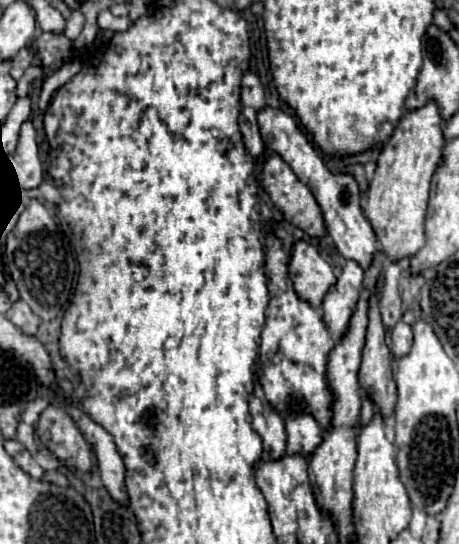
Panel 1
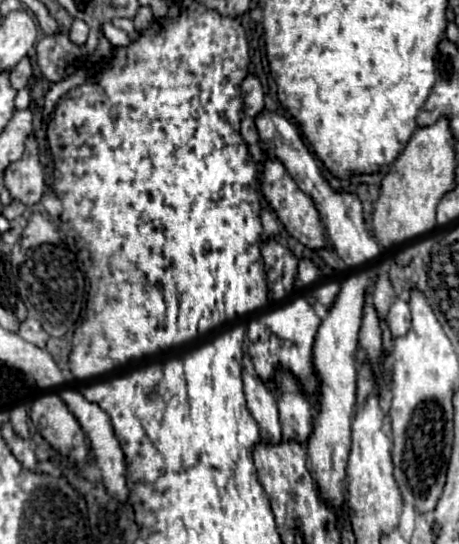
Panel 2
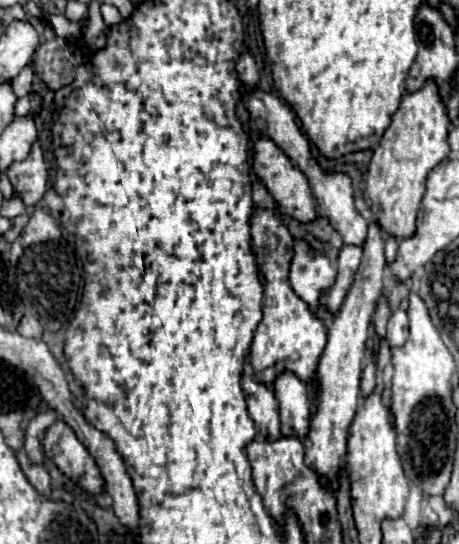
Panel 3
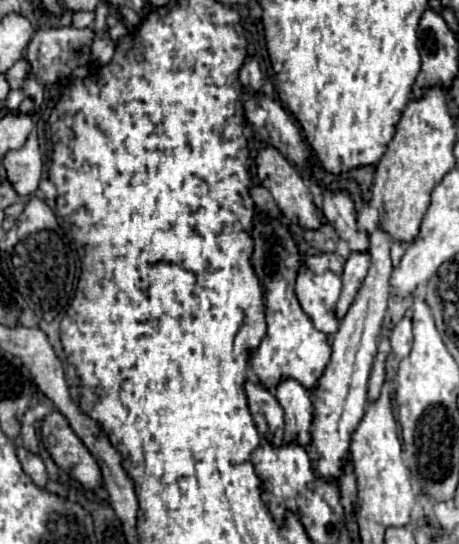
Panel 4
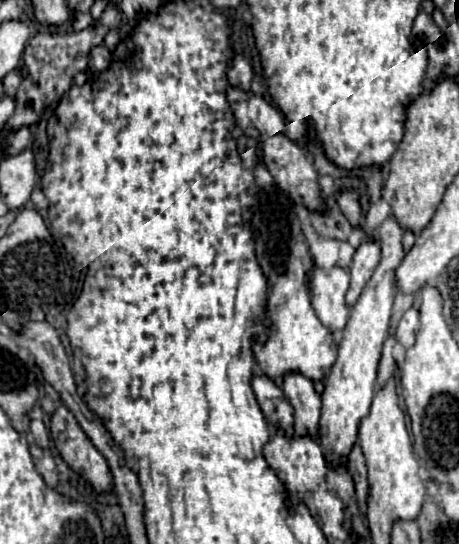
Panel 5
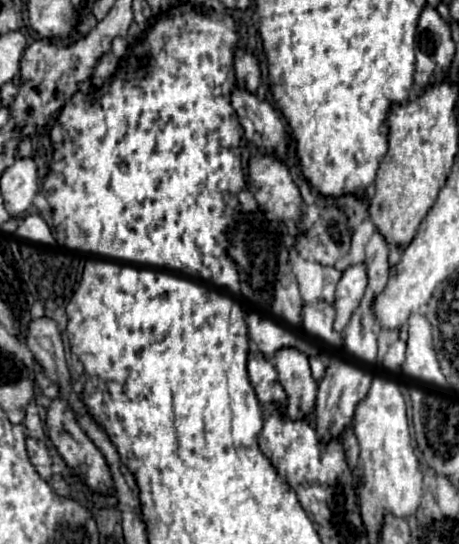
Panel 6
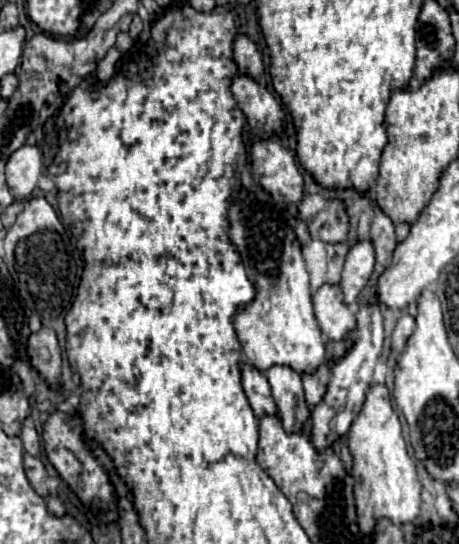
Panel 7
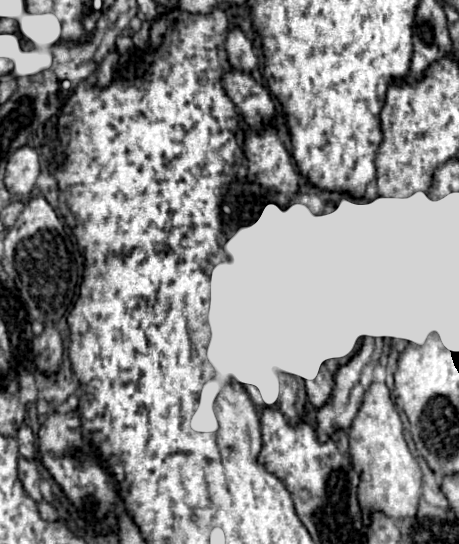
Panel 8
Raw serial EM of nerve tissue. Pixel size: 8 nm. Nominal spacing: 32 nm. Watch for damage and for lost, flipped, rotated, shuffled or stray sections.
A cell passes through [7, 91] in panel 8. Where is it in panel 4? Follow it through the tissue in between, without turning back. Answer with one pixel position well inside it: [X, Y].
[16, 76]

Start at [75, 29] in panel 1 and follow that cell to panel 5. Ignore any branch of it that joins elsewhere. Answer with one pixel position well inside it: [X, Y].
[80, 22]

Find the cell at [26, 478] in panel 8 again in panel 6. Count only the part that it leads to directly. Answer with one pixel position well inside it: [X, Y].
[38, 455]

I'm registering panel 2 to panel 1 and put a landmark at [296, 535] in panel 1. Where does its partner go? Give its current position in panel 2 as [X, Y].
[297, 531]

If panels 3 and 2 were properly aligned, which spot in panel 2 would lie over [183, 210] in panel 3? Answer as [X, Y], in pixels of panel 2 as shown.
[195, 231]

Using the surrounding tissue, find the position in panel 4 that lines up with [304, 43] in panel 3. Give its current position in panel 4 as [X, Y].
[309, 54]

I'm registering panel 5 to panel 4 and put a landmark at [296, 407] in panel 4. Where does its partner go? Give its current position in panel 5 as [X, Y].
[306, 404]

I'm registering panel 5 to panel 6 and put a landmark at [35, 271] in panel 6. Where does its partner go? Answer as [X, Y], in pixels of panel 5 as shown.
[20, 291]

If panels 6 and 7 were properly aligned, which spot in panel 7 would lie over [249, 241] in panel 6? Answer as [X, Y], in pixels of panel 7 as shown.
[254, 223]

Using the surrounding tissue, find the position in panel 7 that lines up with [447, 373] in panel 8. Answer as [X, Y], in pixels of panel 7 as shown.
[446, 371]

